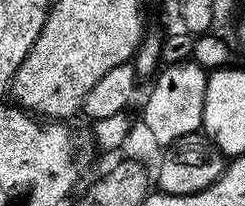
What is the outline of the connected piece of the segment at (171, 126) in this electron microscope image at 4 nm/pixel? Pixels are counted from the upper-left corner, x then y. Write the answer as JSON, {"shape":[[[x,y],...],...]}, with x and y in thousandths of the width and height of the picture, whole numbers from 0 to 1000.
{"shape":[[[784,286],[751,291],[743,311],[661,325],[637,354],[620,393],[629,398],[624,432],[612,437],[608,471],[592,485],[584,587],[620,636],[641,689],[665,709],[690,709],[820,621],[849,393],[841,335],[792,306]]]}

